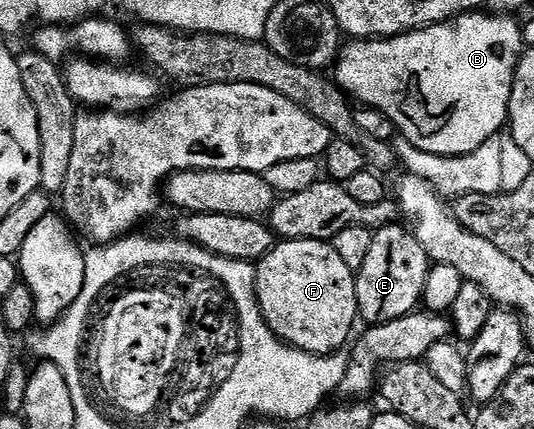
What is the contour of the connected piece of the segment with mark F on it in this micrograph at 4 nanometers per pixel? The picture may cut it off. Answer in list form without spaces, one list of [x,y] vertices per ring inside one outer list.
[[[282,240],[256,262],[255,268],[259,307],[278,339],[299,351],[322,355],[350,344],[353,324],[359,321],[357,278],[330,242]]]

